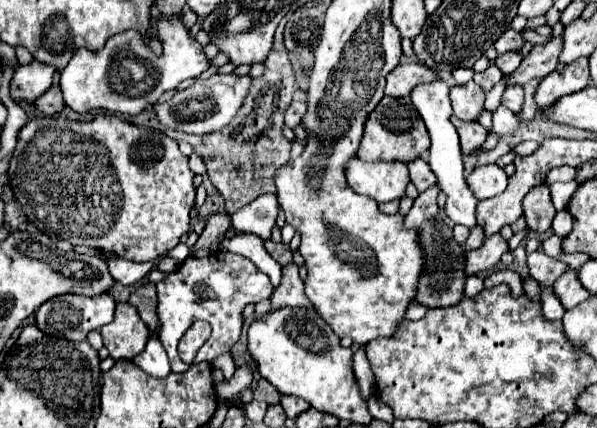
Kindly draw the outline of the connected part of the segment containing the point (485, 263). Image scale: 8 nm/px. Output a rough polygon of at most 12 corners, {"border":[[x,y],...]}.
{"border":[[498,233],[466,251],[466,277],[492,269],[508,243]]}

